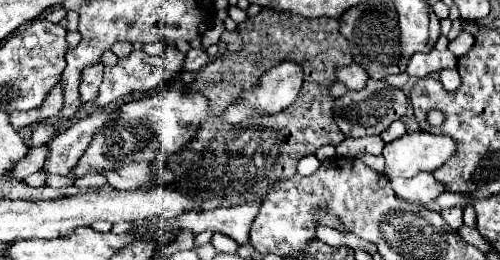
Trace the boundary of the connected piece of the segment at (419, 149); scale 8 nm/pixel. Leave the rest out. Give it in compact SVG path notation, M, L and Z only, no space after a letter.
M406 133L400 139L384 145L384 159L388 179L392 177L414 177L420 171L432 173L448 157L456 153L456 145L450 137L444 135L430 135L430 133Z

